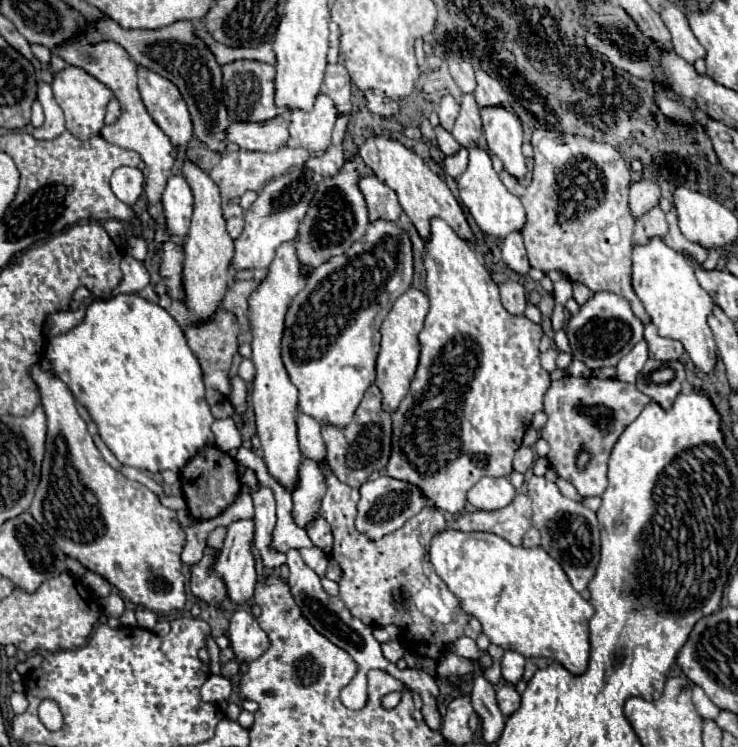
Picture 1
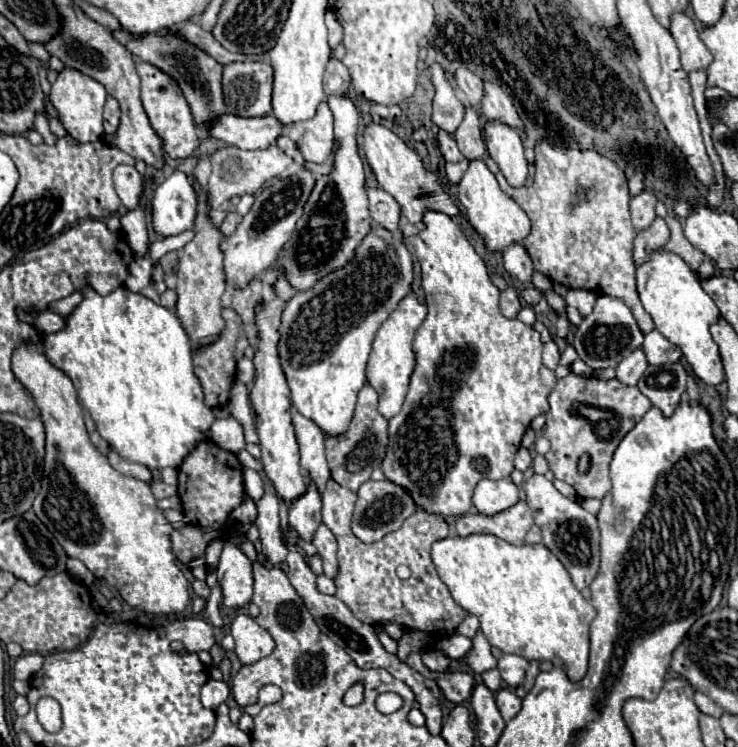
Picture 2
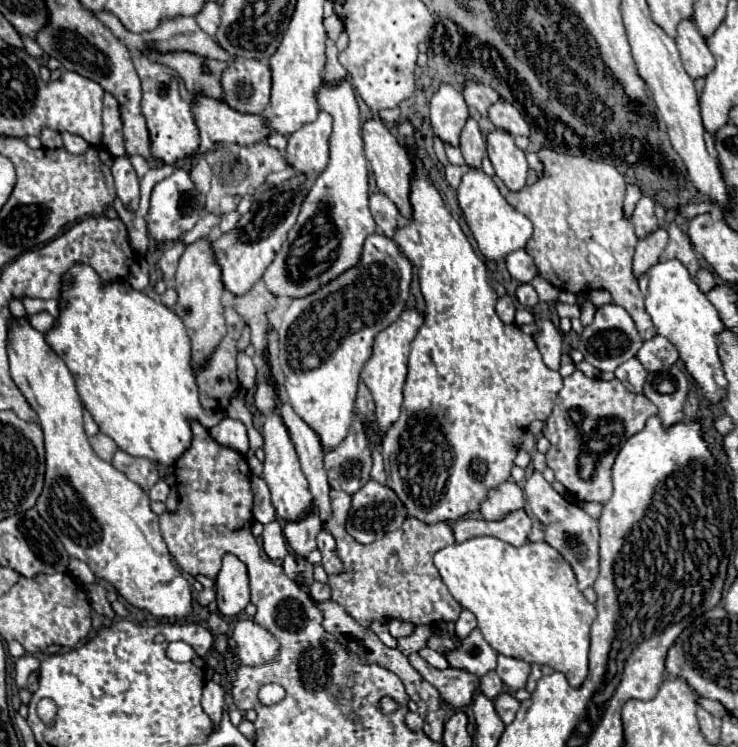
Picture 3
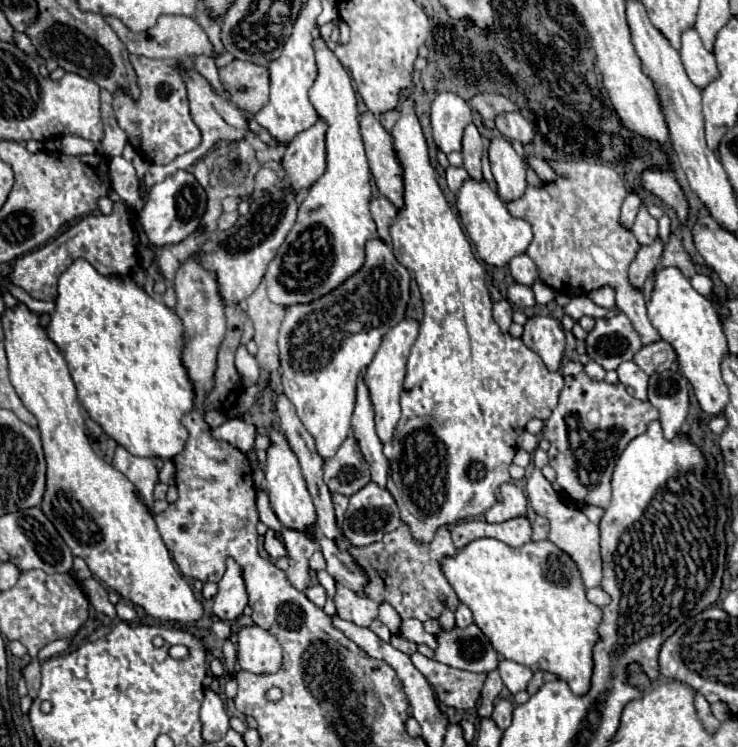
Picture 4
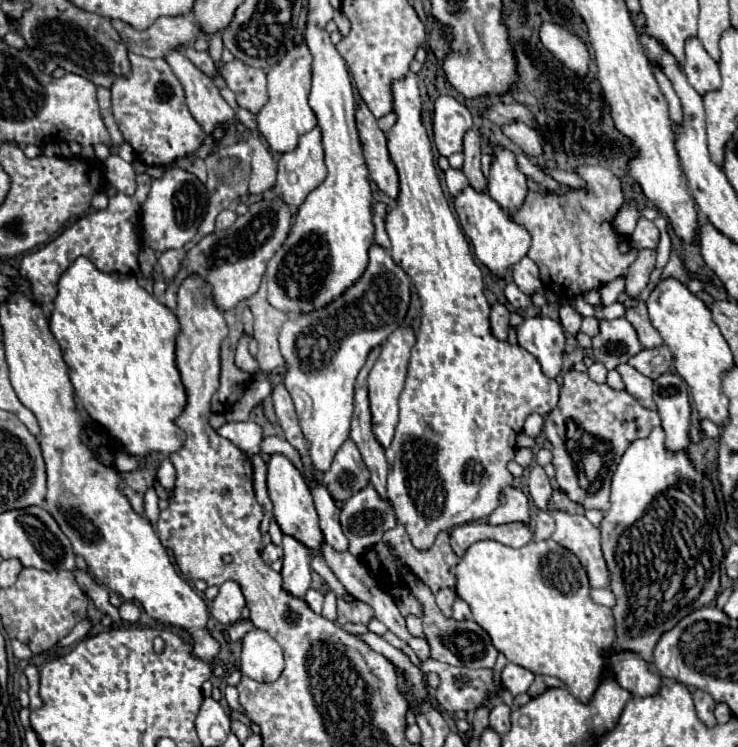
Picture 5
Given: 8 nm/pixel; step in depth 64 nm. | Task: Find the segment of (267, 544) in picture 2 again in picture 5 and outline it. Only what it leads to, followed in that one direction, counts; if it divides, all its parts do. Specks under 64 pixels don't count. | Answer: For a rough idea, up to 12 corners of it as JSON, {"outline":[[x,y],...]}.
{"outline":[[268,544],[262,552],[264,562],[272,564],[282,558],[282,546]]}

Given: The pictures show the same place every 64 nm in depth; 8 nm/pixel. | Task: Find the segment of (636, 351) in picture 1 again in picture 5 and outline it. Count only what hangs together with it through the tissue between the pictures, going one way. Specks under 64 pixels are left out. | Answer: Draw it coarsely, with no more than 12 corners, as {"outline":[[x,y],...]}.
{"outline":[[630,364],[616,368],[626,390],[644,406],[656,408],[652,380]]}

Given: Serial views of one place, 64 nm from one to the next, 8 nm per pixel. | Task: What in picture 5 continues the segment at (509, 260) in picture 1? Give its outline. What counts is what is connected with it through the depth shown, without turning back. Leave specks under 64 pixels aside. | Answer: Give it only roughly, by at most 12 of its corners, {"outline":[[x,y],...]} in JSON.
{"outline":[[528,256],[514,264],[512,276],[526,294],[544,290],[538,266]]}

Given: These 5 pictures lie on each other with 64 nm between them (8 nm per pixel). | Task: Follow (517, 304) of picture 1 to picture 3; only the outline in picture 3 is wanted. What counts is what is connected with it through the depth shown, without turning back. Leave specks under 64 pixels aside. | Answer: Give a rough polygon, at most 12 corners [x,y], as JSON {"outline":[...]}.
{"outline":[[510,294],[498,298],[496,312],[504,324],[514,322],[516,300]]}

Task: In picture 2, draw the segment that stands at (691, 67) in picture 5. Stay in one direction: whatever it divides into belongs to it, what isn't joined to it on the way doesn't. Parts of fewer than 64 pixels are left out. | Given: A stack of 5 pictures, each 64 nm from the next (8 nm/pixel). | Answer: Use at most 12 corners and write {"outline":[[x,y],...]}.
{"outline":[[688,14],[672,16],[670,34],[686,72],[706,68],[712,54]]}

